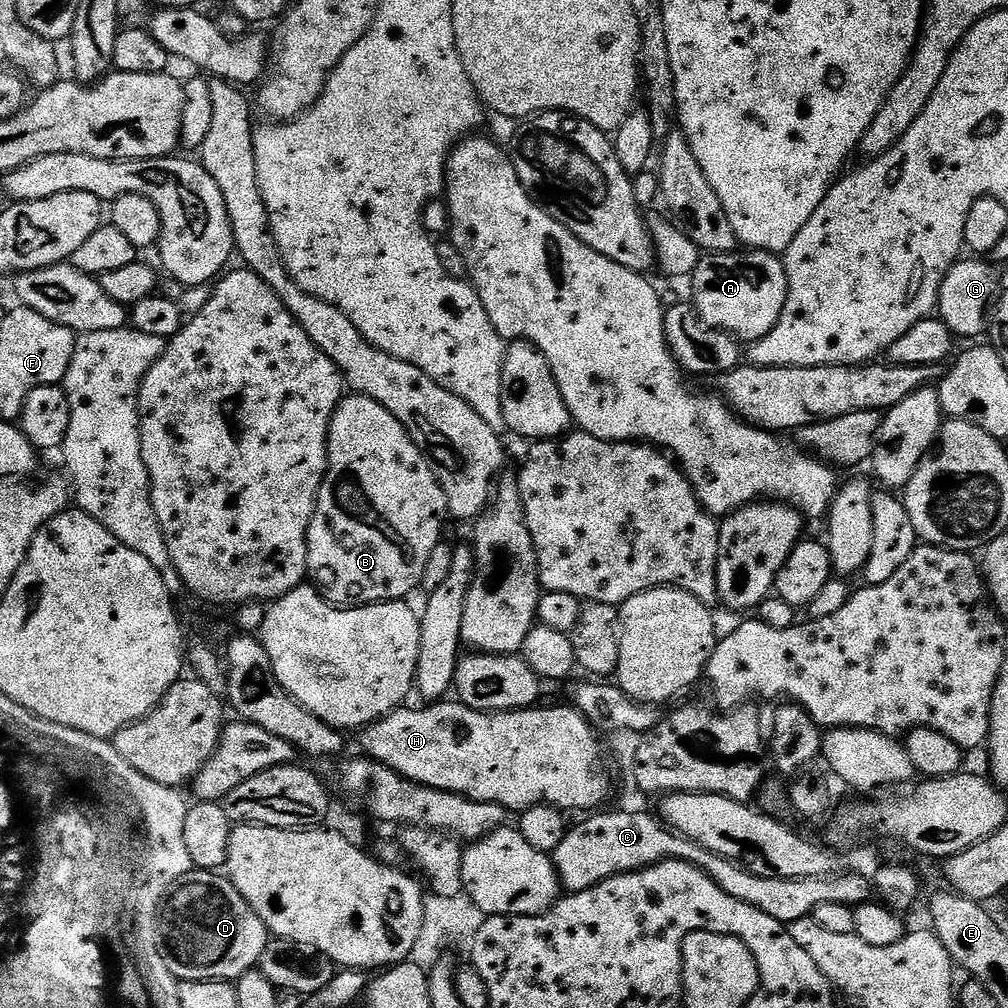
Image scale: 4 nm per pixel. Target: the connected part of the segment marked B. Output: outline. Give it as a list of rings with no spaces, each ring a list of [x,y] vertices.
[[[355,394],[345,395],[336,407],[336,412],[332,415],[332,421],[328,427],[328,472],[320,487],[320,493],[316,499],[316,509],[308,527],[308,571],[311,579],[317,580],[315,583],[324,599],[333,606],[363,606],[390,600],[403,601],[408,598],[412,591],[420,588],[420,579],[426,570],[426,562],[430,558],[430,553],[433,552],[434,546],[438,546],[442,542],[440,531],[444,528],[447,511],[446,494],[442,490],[440,480],[436,477],[428,457],[412,441],[412,436],[402,426],[402,422],[398,422],[398,418],[394,418],[394,414],[390,414],[390,410],[386,410],[370,398]]]

